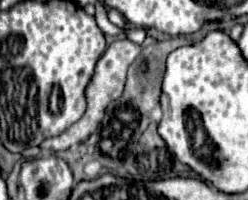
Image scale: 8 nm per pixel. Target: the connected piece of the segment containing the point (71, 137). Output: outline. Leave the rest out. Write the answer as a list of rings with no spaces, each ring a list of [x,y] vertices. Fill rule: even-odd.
[[[126,38],[112,42],[112,44],[106,48],[106,52],[100,56],[100,60],[98,60],[98,64],[96,64],[96,70],[94,70],[94,76],[92,76],[92,80],[90,80],[88,86],[86,86],[86,112],[84,112],[84,116],[82,116],[78,122],[74,122],[68,130],[64,130],[62,134],[52,136],[52,138],[46,138],[46,140],[40,144],[40,148],[42,148],[42,150],[60,152],[60,150],[68,150],[72,144],[78,144],[78,142],[82,142],[84,138],[88,138],[88,136],[100,126],[100,122],[102,122],[102,118],[104,118],[104,108],[106,108],[112,100],[116,100],[116,98],[122,94],[124,82],[126,82],[126,70],[128,70],[128,66],[134,62],[134,58],[136,58],[138,54],[140,54],[140,46],[134,44],[134,42],[130,42],[130,40],[126,40]]]

